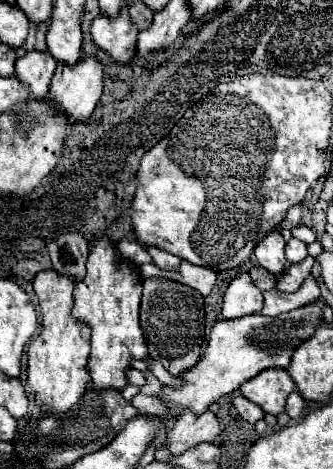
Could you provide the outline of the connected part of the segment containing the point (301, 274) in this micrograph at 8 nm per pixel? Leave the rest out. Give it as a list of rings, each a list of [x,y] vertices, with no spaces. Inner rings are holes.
[[[306,257],[302,263],[296,263],[296,265],[290,265],[288,271],[280,277],[278,281],[278,291],[284,291],[284,293],[294,293],[300,289],[300,285],[308,279],[310,271],[312,271],[312,265],[314,265],[314,257]]]

